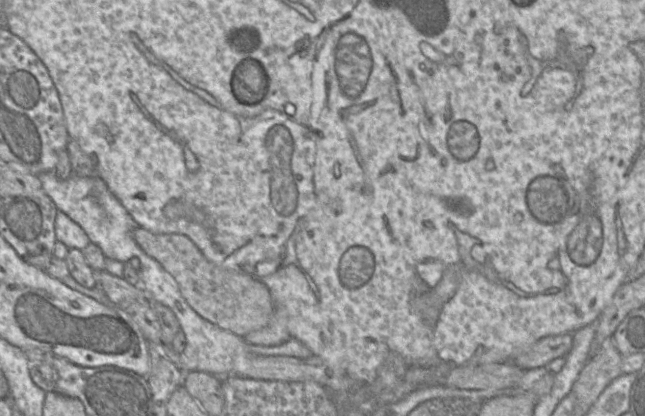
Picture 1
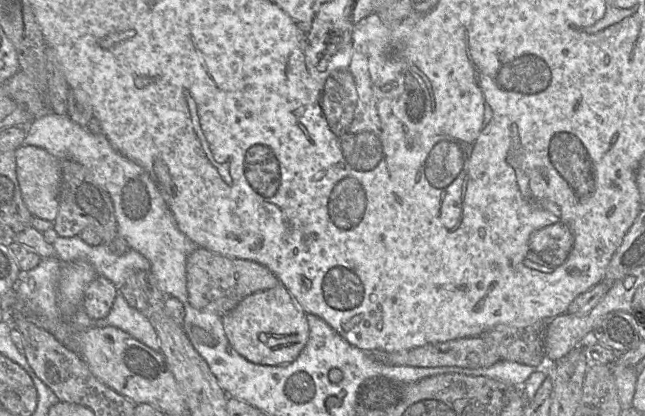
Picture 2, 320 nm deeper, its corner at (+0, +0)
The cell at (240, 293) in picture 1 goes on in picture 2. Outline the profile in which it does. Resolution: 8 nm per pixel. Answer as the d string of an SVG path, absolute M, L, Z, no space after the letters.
M196 247L186 260L188 301L196 309L223 316L246 296L275 287L279 279L265 266L252 260L230 258Z

